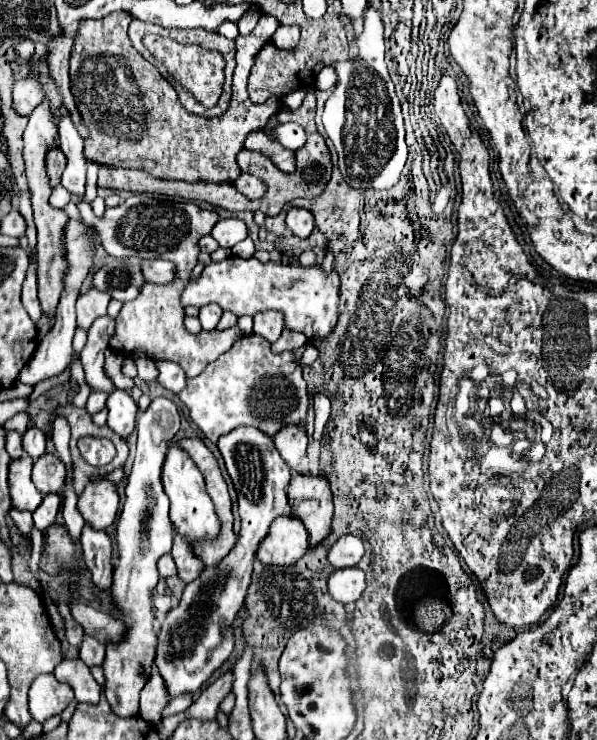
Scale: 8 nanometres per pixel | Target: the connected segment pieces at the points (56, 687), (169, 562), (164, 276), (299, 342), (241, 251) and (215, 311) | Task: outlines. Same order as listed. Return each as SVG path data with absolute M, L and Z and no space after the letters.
M52 674L34 678L28 692L28 708L34 720L44 722L54 714L60 714L74 700L74 692L68 684L58 682Z
M164 554L160 560L158 560L158 574L160 578L168 578L168 576L176 576L178 570L174 566L174 560L170 554Z
M146 260L142 264L142 272L144 272L144 278L154 284L170 284L176 274L174 264L166 260Z
M282 330L282 336L272 344L272 350L274 350L274 354L280 354L280 352L284 352L284 350L298 350L298 348L302 348L306 344L306 336L304 334L298 334L298 332L294 332L294 330Z
M250 238L238 242L238 246L232 248L232 254L234 254L234 256L240 256L240 258L250 258L250 256L254 256L254 242L252 242Z
M208 304L200 308L200 322L202 322L202 330L214 330L218 320L222 316L222 308L216 304Z

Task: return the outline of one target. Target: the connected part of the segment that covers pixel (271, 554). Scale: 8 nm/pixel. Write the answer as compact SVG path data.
M280 516L270 526L270 534L262 540L258 548L258 560L264 566L292 566L306 554L308 534L302 522L296 518Z

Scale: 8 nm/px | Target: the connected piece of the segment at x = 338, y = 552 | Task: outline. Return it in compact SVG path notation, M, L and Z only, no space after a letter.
M342 536L328 552L334 568L354 568L364 556L364 542L360 536Z

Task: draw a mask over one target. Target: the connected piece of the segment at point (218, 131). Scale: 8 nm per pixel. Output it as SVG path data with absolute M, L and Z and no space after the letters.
M112 12L112 14L108 14L106 18L100 18L100 20L84 20L84 22L78 26L78 32L76 32L76 38L74 38L72 56L70 56L70 88L72 88L72 96L74 96L74 102L76 102L76 108L78 108L80 116L82 116L82 122L84 122L86 128L88 128L88 138L84 140L84 156L86 156L86 160L88 160L88 162L96 162L96 164L104 164L104 166L110 166L110 168L134 168L134 170L144 170L144 172L152 174L154 178L164 178L164 180L232 184L232 182L240 176L240 168L238 168L238 164L236 164L236 156L238 156L238 152L242 150L246 136L248 136L252 130L264 130L266 124L268 124L268 120L280 110L280 100L278 97L270 97L266 101L266 104L252 104L250 98L248 98L248 92L246 92L246 80L248 80L250 68L252 68L252 64L254 64L254 54L258 54L258 50L266 44L266 40L272 38L272 34L276 32L280 23L273 16L264 14L259 19L258 25L254 28L252 34L248 34L248 36L238 36L238 38L236 38L236 50L238 50L238 54L236 54L236 70L234 70L234 74L236 74L236 92L234 92L232 98L230 98L230 108L228 108L222 116L216 116L214 120L204 120L202 116L188 114L188 112L184 110L184 106L180 104L174 86L156 70L154 64L150 64L148 60L144 60L142 54L138 54L138 52L132 48L130 40L128 40L128 24L130 24L130 20L132 20L132 18L130 18L130 14L126 14L126 12Z

